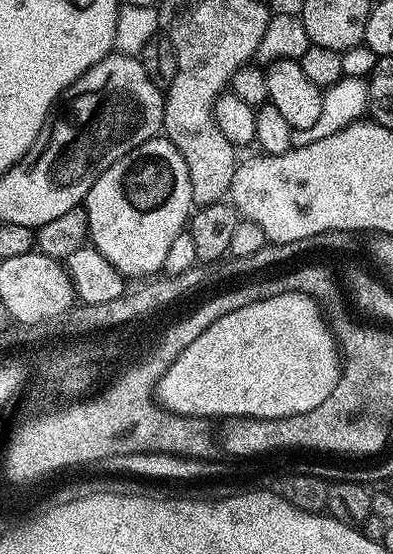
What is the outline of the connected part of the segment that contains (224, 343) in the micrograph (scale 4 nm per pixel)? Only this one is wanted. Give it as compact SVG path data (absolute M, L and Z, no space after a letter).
M287 292L235 308L184 343L176 360L157 381L155 398L166 410L195 418L286 418L311 412L331 396L331 388L341 378L342 365L337 339L318 302L306 294Z

